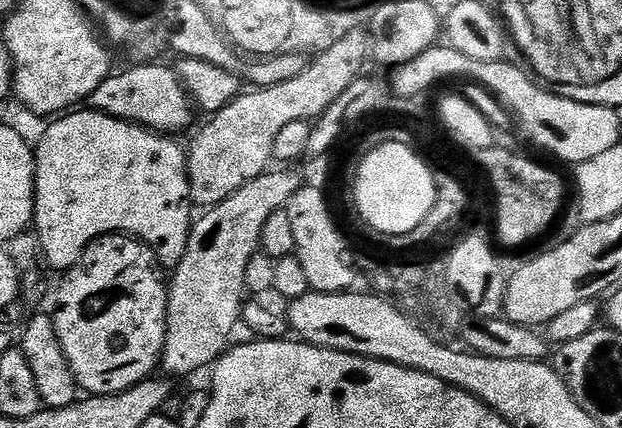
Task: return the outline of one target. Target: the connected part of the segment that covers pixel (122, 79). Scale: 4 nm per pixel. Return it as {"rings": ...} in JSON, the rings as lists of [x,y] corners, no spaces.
{"rings":[[[139,64],[128,72],[118,72],[107,76],[105,82],[101,82],[97,90],[93,90],[93,94],[89,97],[90,111],[103,112],[106,116],[112,116],[118,120],[128,120],[131,124],[140,124],[142,128],[150,128],[152,132],[160,134],[179,134],[175,132],[190,126],[193,105],[174,67],[166,68],[163,64]]]}

